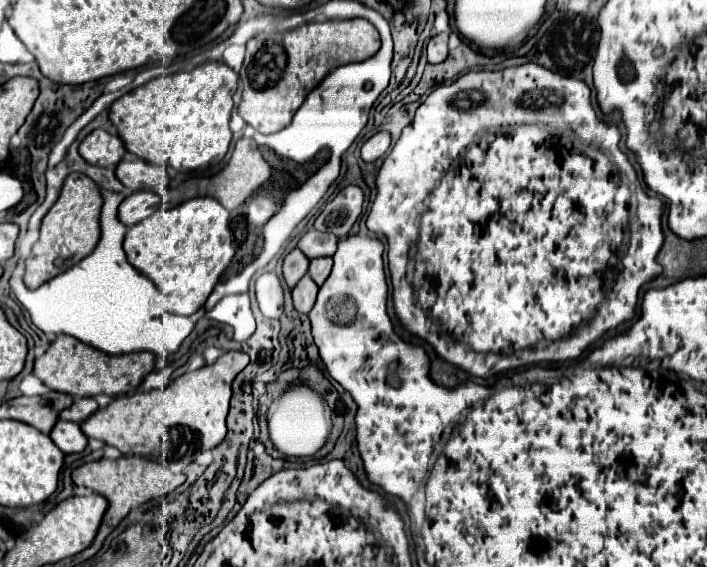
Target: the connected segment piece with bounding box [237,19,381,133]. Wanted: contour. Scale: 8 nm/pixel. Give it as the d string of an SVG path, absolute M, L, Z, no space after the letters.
M367 19L305 23L285 33L261 33L247 43L245 61L239 71L243 83L239 115L259 133L285 129L305 95L335 67L363 61L381 47L377 29Z

